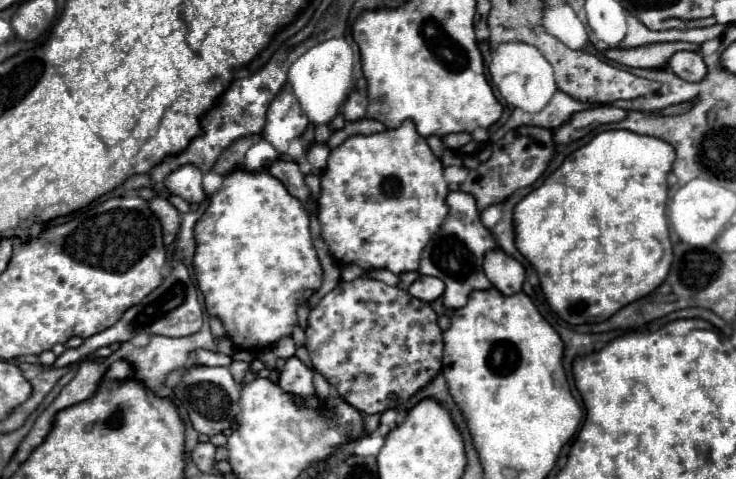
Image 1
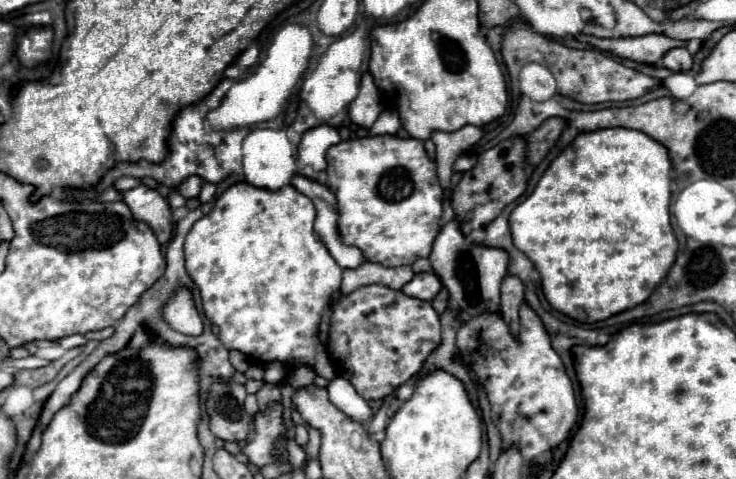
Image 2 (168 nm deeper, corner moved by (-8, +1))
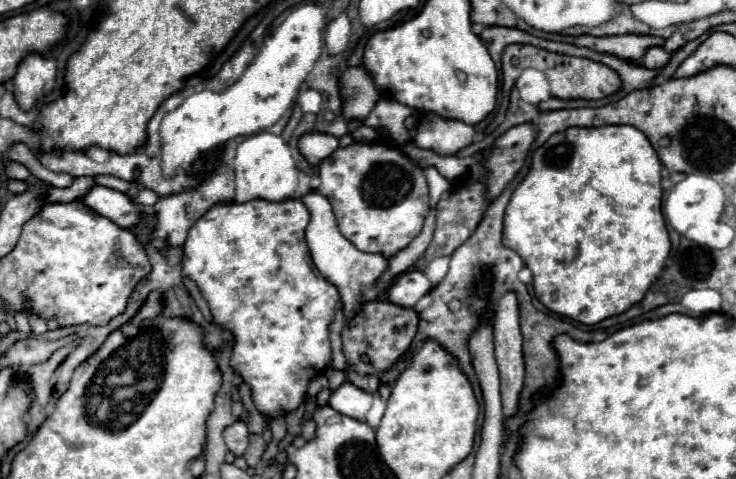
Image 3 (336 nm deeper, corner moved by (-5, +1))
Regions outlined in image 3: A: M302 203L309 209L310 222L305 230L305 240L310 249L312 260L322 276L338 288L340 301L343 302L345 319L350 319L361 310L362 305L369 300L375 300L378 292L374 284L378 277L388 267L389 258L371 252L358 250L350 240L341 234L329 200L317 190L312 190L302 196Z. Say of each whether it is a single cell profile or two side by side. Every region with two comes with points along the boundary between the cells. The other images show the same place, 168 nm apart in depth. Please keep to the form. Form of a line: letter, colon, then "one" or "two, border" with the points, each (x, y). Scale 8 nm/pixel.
A: one

